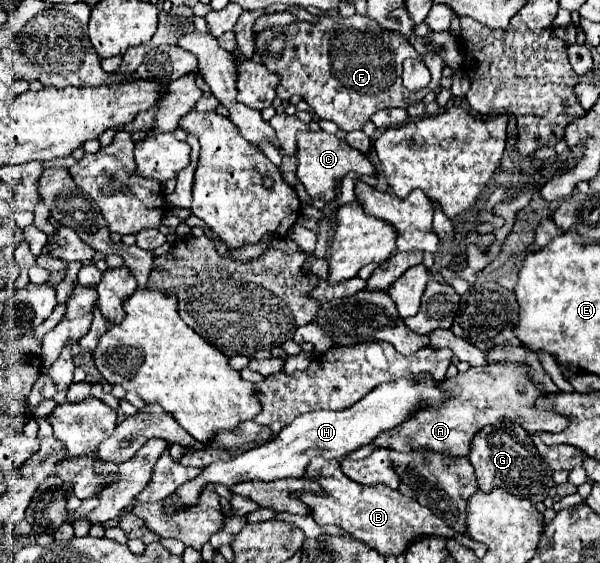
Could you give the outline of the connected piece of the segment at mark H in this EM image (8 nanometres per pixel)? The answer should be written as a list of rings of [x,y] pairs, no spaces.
[[[426,376],[420,382],[396,380],[396,382],[380,384],[368,396],[364,396],[364,400],[356,402],[352,408],[338,410],[338,412],[334,412],[334,410],[308,412],[308,414],[296,418],[292,424],[288,424],[280,434],[276,434],[266,444],[256,446],[244,454],[238,454],[228,462],[218,460],[216,464],[206,466],[194,480],[176,488],[176,492],[164,500],[162,510],[168,516],[172,516],[176,512],[182,512],[182,510],[196,506],[202,490],[208,484],[232,486],[238,482],[252,482],[252,480],[270,482],[270,480],[278,480],[278,478],[304,478],[312,458],[324,458],[324,460],[336,458],[336,460],[340,460],[346,454],[354,452],[356,448],[370,444],[380,432],[404,422],[408,416],[412,416],[412,412],[416,412],[416,408],[420,404],[434,404],[434,402],[442,400],[444,392],[436,386],[438,384]]]

